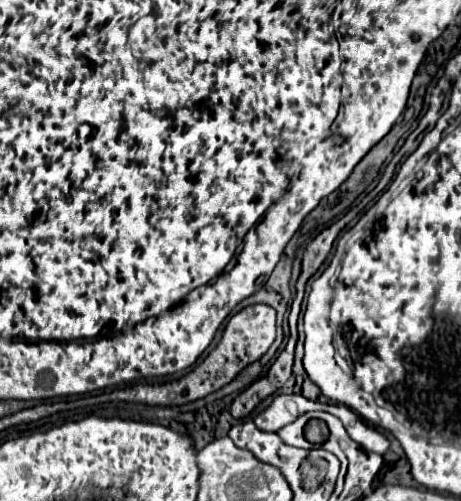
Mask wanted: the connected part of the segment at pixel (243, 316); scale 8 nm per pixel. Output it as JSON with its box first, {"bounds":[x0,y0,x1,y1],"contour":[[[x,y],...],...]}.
{"bounds":[138,303,276,406],"contour":[[[264,303],[248,305],[228,321],[220,343],[208,353],[208,357],[200,365],[194,367],[194,371],[190,375],[167,384],[140,385],[138,399],[142,399],[142,403],[148,405],[180,406],[196,401],[200,397],[206,397],[206,395],[218,391],[220,387],[224,387],[226,383],[230,383],[246,365],[260,359],[272,345],[274,337],[276,337],[276,311]]]}

